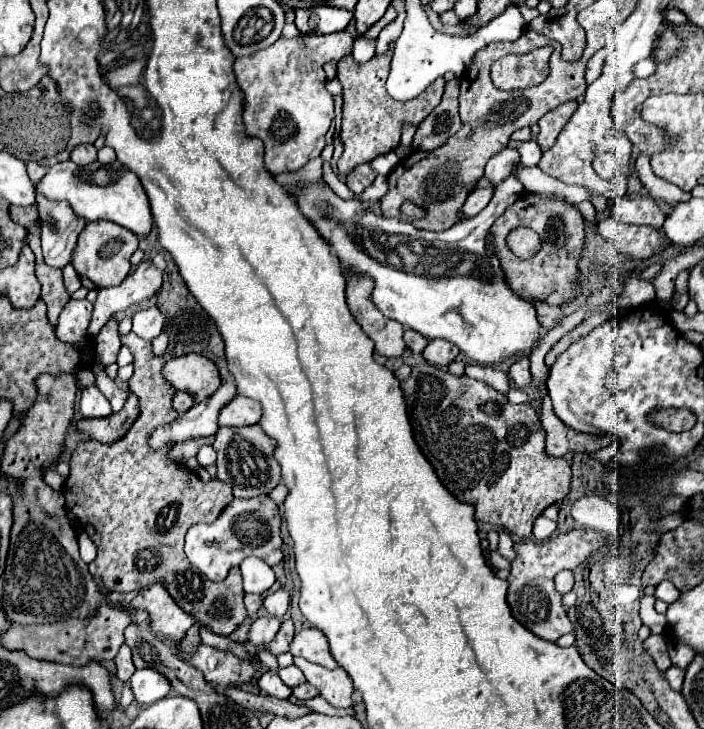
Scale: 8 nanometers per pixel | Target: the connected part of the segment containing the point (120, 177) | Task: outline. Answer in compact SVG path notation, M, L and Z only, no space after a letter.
M70 160L60 162L58 166L48 168L48 174L44 176L42 184L36 186L36 192L46 198L68 200L70 206L74 208L74 212L80 218L86 218L88 222L110 220L110 222L116 222L116 224L132 230L138 236L140 234L148 236L154 226L150 202L148 202L148 196L146 196L146 190L142 186L140 178L120 162L108 164L108 166L94 162L84 168L80 168Z

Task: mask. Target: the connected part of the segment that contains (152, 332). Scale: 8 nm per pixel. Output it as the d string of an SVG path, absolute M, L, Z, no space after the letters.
M156 306L138 310L132 318L132 332L136 332L140 338L144 338L148 342L152 342L156 336L160 336L162 328L164 328L164 314Z

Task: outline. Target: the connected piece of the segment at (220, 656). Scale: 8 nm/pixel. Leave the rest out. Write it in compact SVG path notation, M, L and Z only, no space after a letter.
M200 644L190 658L190 664L196 666L204 678L220 688L238 688L250 684L256 674L256 666L248 658L238 658L230 650L220 650Z

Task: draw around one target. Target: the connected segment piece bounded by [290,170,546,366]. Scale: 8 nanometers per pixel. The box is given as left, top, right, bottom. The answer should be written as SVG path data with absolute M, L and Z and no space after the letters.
M516 170L498 184L494 202L490 202L482 214L462 220L446 232L426 232L412 222L384 218L366 210L356 198L342 200L324 178L316 182L296 182L290 192L296 198L298 210L312 222L318 234L334 246L344 274L370 276L374 280L370 300L386 318L398 320L404 328L430 340L444 338L456 344L468 358L486 366L518 352L530 352L546 334L540 322L536 322L534 306L506 284L498 258L486 254L484 246L486 232L494 220L524 194Z

